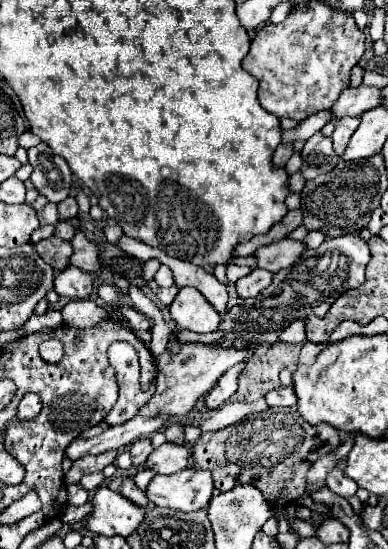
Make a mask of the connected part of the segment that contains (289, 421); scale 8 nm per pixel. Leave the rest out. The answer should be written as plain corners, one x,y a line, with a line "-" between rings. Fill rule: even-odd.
268,408
264,412
250,414
224,430
200,434
190,450
192,468
210,470
218,492
228,492
238,484
252,484
264,494
266,502
278,510
304,494
308,468
316,462
316,458
328,454
338,444
340,436
338,430
332,430
332,426
310,426
304,418
300,418
296,408
-
280,428
288,430
288,448
280,448
-
266,434
272,434
272,442
276,442
276,446
266,448

